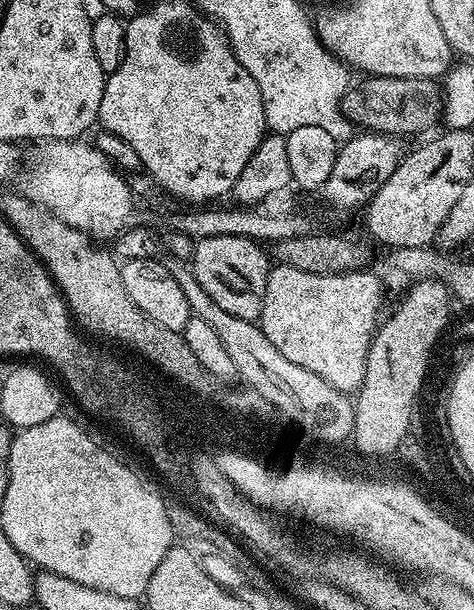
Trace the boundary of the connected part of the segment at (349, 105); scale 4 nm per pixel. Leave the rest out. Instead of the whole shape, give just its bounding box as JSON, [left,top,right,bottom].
[340,76,444,138]

